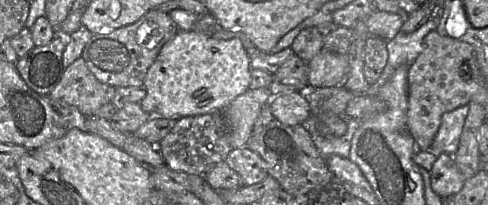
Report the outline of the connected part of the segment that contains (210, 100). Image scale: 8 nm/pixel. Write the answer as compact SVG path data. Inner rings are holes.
M195 30L179 31L161 48L156 60L149 67L143 87L146 96L140 102L141 108L151 116L180 119L224 110L235 98L249 90L251 81L250 57L240 39L220 40Z

